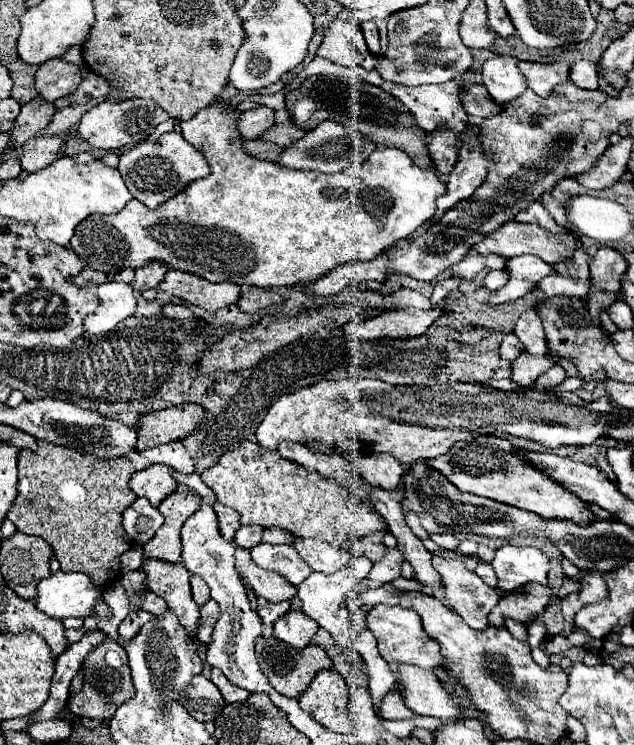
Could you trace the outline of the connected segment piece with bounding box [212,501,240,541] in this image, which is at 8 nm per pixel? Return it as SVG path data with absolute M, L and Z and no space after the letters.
M216 501L212 507L214 507L214 511L216 511L218 519L220 519L220 533L222 533L222 537L224 537L226 541L232 541L232 539L234 539L234 533L236 533L238 527L240 527L240 515L238 515L234 509L224 507L224 505L218 503L218 501Z

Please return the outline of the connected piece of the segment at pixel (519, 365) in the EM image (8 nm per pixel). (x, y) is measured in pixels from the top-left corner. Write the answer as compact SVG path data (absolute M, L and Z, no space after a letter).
M520 355L512 363L512 381L516 381L522 387L534 387L534 381L538 375L548 371L554 365L554 357L550 355Z

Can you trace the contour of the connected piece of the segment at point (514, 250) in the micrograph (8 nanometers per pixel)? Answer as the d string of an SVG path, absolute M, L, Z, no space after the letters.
M512 221L512 223L504 223L502 227L498 227L498 231L486 235L486 239L482 239L480 243L476 243L472 247L474 253L478 255L490 255L490 253L496 253L496 255L502 255L502 257L516 257L516 255L536 255L540 257L542 261L546 263L558 263L562 259L568 259L574 251L574 239L572 237L558 237L558 235L552 235L548 231L544 231L542 227L538 227L536 223L518 223L518 221Z

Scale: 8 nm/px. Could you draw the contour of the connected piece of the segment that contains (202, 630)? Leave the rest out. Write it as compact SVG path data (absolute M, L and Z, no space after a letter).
M212 599L200 607L200 627L198 627L198 637L202 643L210 643L210 635L212 635L212 629L214 629L214 623L218 621L218 603L214 603Z

